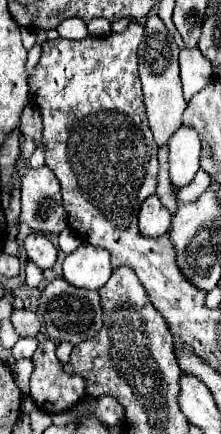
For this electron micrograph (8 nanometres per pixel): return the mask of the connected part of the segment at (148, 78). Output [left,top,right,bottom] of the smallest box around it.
[138,16,188,146]

